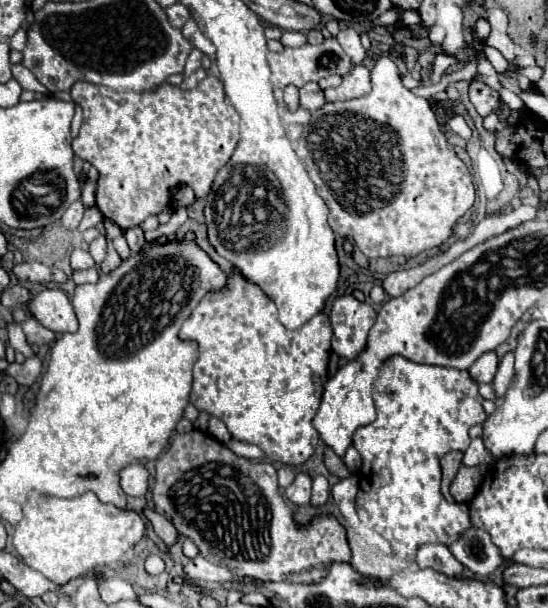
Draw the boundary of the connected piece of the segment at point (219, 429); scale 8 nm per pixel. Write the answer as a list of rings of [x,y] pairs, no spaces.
[[[211,418],[209,420],[209,434],[215,436],[221,444],[229,444],[231,442],[231,434],[229,434],[227,426],[219,418]]]

